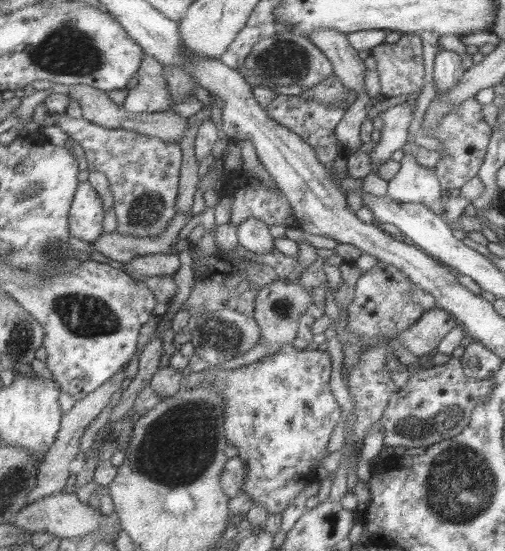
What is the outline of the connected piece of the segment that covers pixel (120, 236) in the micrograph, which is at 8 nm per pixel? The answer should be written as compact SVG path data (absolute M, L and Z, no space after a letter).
M178 211L176 218L163 234L147 238L129 236L117 229L95 240L93 248L109 258L128 263L141 255L171 254L172 247L179 240L179 234L189 224L190 219L191 214Z

